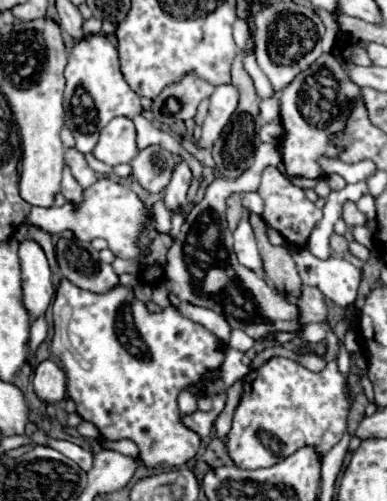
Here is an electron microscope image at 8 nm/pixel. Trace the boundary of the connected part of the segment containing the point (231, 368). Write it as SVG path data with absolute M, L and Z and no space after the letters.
M225 345L223 349L225 360L222 367L220 367L220 371L222 371L222 381L224 381L226 385L232 385L234 381L242 379L250 369L242 363L242 356L244 355L242 352L235 350L229 345Z

